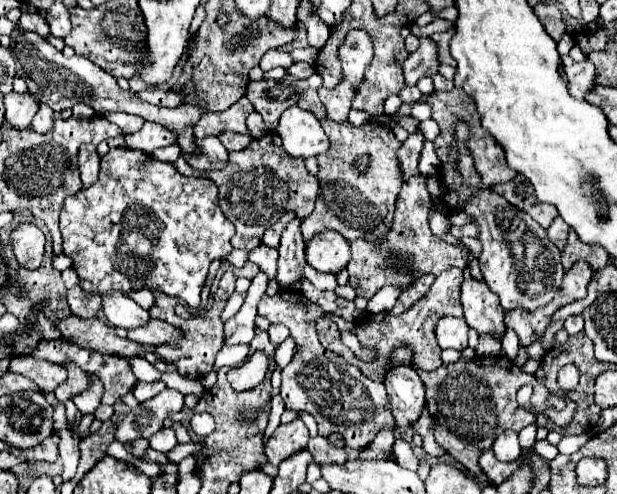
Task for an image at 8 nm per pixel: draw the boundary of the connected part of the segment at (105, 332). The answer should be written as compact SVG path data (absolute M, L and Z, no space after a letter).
M69 316L57 322L57 330L63 338L75 336L75 344L79 348L97 350L105 355L121 357L144 356L151 352L149 346L133 342L127 338L115 336L114 327L105 324L97 317L91 319Z

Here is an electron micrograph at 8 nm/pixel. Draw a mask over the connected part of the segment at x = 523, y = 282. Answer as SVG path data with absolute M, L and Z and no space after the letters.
M479 188L477 196L473 202L469 202L465 212L473 216L475 224L479 226L479 240L483 244L483 252L479 256L481 272L489 288L501 298L503 310L535 310L549 304L559 290L565 272L561 266L559 250L547 238L545 228L505 202L505 198L495 194L491 188Z

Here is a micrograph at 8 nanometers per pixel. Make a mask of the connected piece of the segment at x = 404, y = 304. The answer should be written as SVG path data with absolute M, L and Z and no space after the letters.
M427 274L425 278L421 278L421 282L415 282L413 286L405 288L405 292L399 294L399 298L389 314L397 316L397 314L403 314L405 310L409 310L409 306L413 306L417 300L421 300L427 294L427 290L431 288L431 282L433 282L433 274Z

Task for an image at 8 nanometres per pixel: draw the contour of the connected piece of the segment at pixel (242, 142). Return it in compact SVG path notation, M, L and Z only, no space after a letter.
M221 132L217 136L221 140L221 144L231 152L231 150L245 150L251 142L251 136L247 134L233 134L233 132Z

